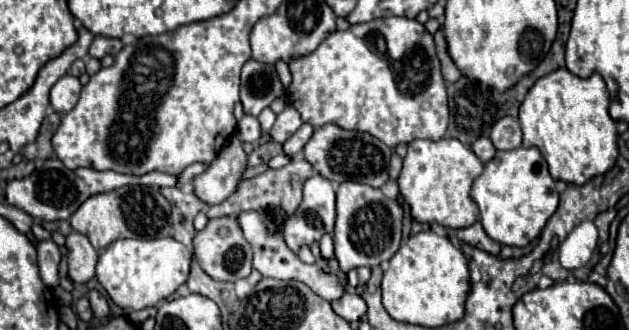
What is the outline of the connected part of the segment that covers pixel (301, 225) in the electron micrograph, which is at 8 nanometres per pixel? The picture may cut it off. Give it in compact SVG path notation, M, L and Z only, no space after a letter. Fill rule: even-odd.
M313 173L305 185L303 185L303 201L293 217L287 217L283 221L283 233L281 237L289 245L291 251L299 251L301 245L311 245L313 241L319 241L325 233L333 233L335 223L335 187L329 183L323 175Z

